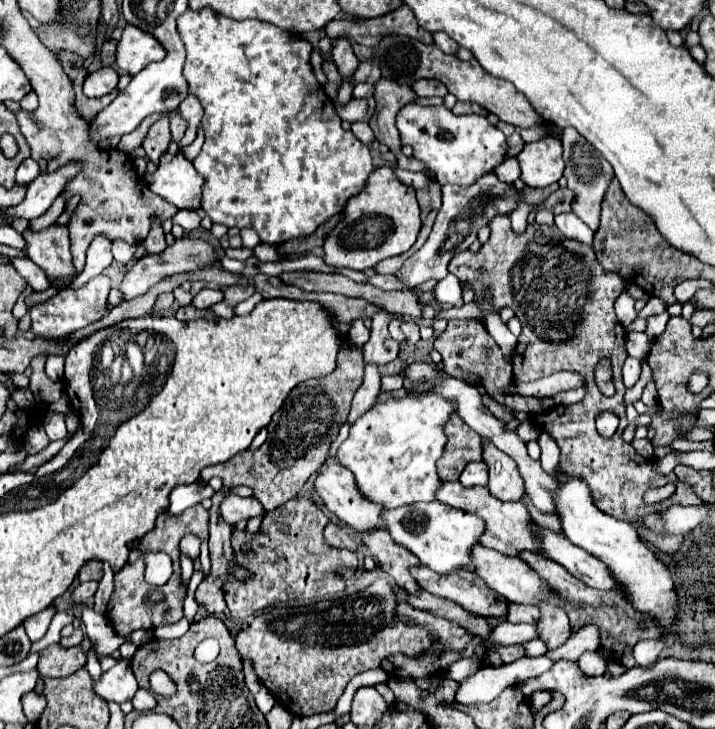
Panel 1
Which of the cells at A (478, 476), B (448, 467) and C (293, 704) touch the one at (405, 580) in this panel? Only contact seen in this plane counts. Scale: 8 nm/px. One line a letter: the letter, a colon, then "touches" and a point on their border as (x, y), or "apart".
A: apart
B: apart
C: touches (392, 580)

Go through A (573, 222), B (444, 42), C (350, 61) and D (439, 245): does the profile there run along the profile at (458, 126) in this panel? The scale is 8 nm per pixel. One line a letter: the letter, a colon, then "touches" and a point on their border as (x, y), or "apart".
A: apart
B: apart
C: apart
D: touches (467, 184)

